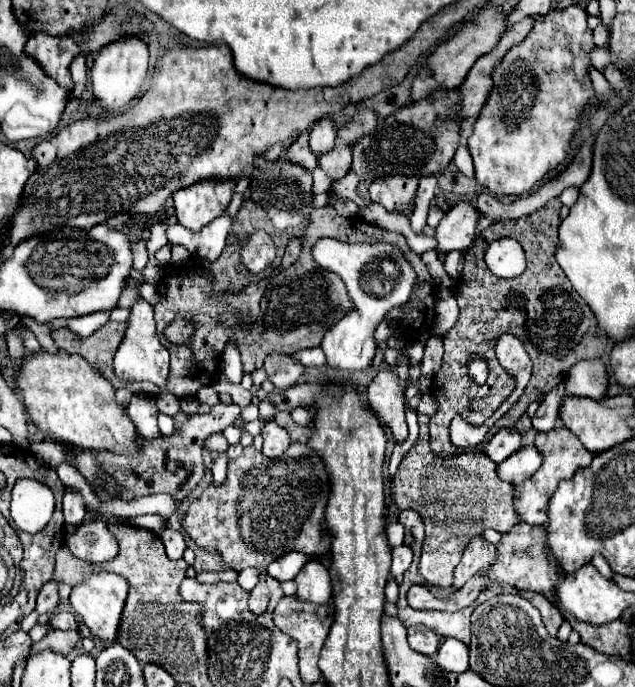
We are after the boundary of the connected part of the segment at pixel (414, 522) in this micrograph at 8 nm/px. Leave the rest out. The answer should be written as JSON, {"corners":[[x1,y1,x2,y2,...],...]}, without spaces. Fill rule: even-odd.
{"corners":[[405,510,405,512,399,512,399,518,397,518,403,526,405,526,405,544,409,544,413,548,413,554,421,554,421,544,423,544,423,522,419,518,419,514,415,510]]}

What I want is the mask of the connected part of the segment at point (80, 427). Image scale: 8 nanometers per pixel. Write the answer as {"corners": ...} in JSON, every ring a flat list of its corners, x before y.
{"corners":[[39,352,25,358,17,374,17,388,23,394,23,404,33,424,47,436,95,452,107,450,129,458,137,458,137,454,141,454,143,438,125,414,125,406,115,402,113,384,103,378,99,370,93,370,93,366,89,366,89,362,79,354]]}

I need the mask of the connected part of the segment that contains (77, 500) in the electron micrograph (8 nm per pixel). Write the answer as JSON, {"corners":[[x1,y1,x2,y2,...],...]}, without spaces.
{"corners":[[65,486,65,494,63,494,65,522,79,526,83,522,85,512,87,512,87,506,85,506,85,500,83,500,81,492,75,490,75,488,71,488,71,486]]}

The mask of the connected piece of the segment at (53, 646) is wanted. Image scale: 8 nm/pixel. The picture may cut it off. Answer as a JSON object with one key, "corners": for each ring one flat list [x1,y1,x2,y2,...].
{"corners":[[49,630,41,642,33,644,33,650,31,650,31,652,53,650,53,652,69,654,69,652,77,646,79,638,81,638,81,636,79,636,77,630]]}

